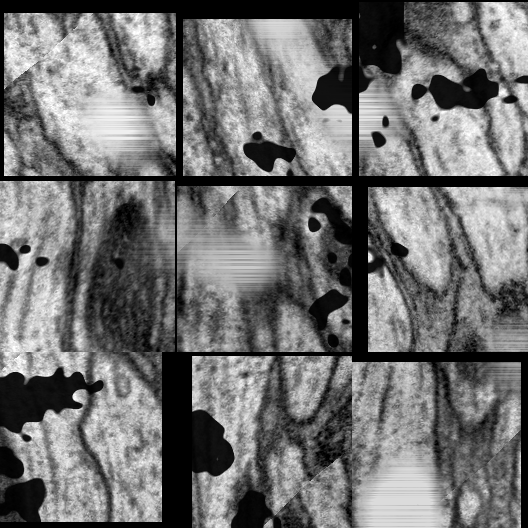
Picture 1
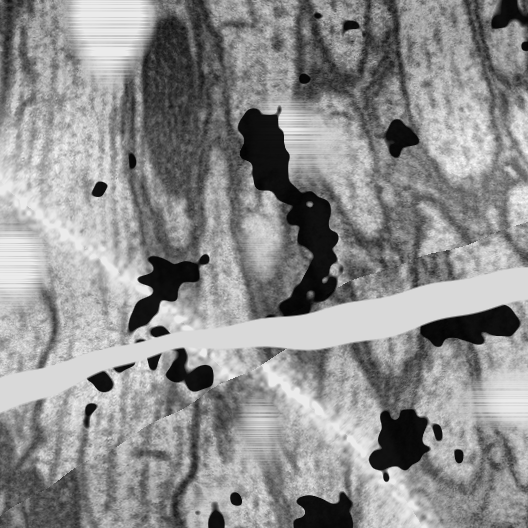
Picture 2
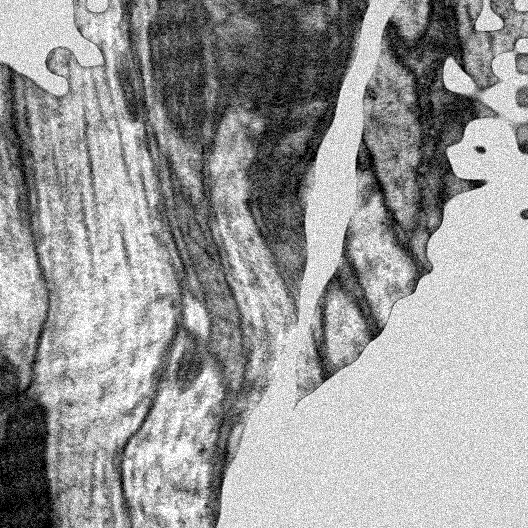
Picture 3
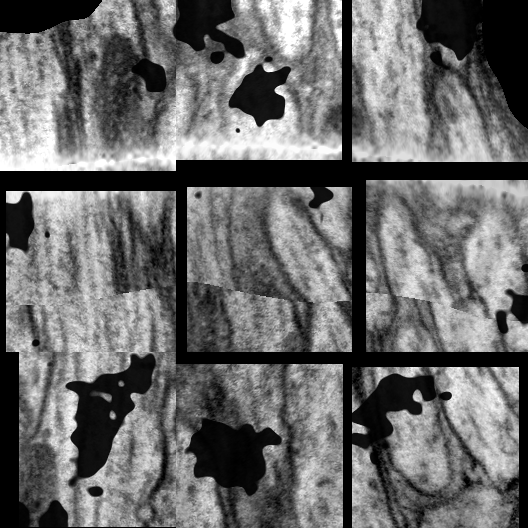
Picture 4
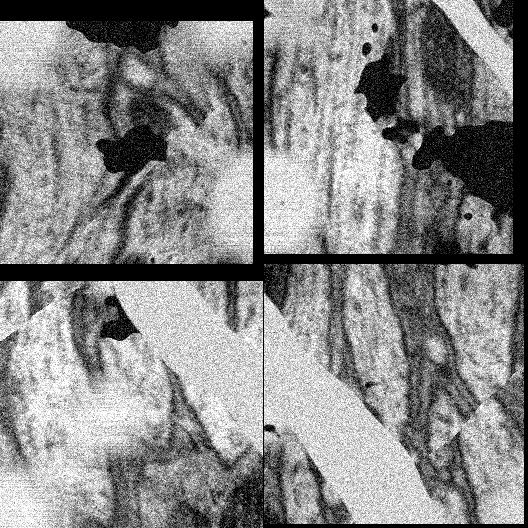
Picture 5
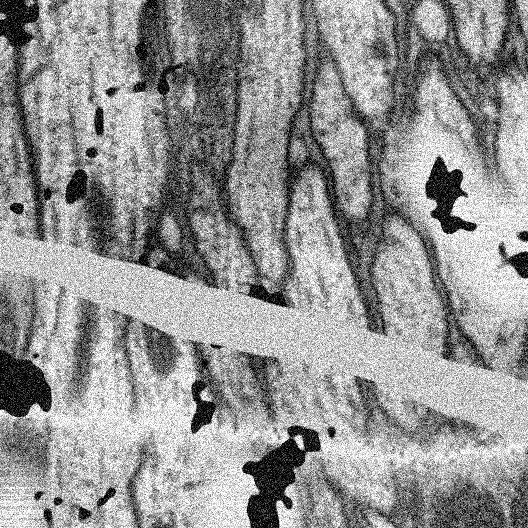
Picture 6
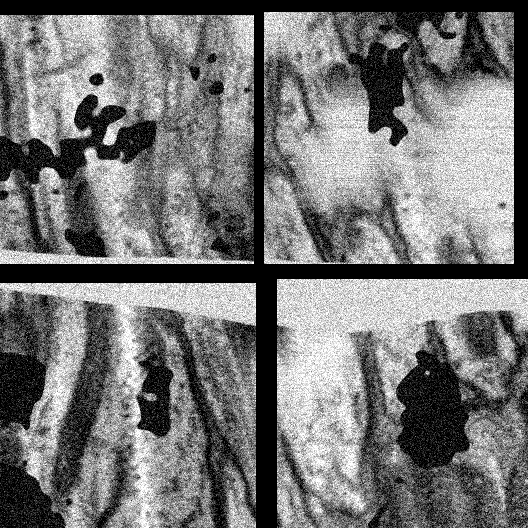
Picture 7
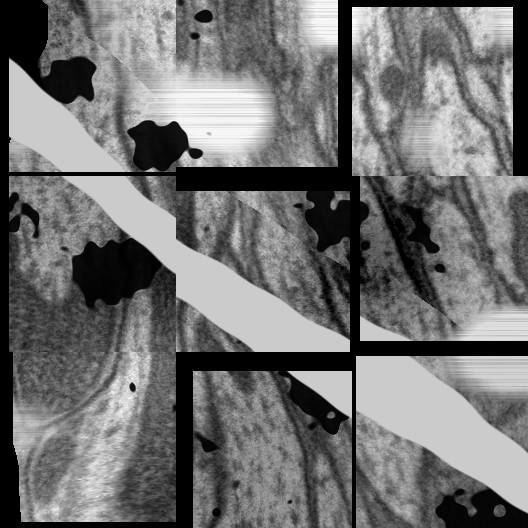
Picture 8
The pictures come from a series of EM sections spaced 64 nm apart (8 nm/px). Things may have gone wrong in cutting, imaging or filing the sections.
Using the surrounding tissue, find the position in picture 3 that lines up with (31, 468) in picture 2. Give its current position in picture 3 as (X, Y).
(34, 399)

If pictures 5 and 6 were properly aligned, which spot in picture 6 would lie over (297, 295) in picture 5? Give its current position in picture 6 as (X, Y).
(257, 33)

